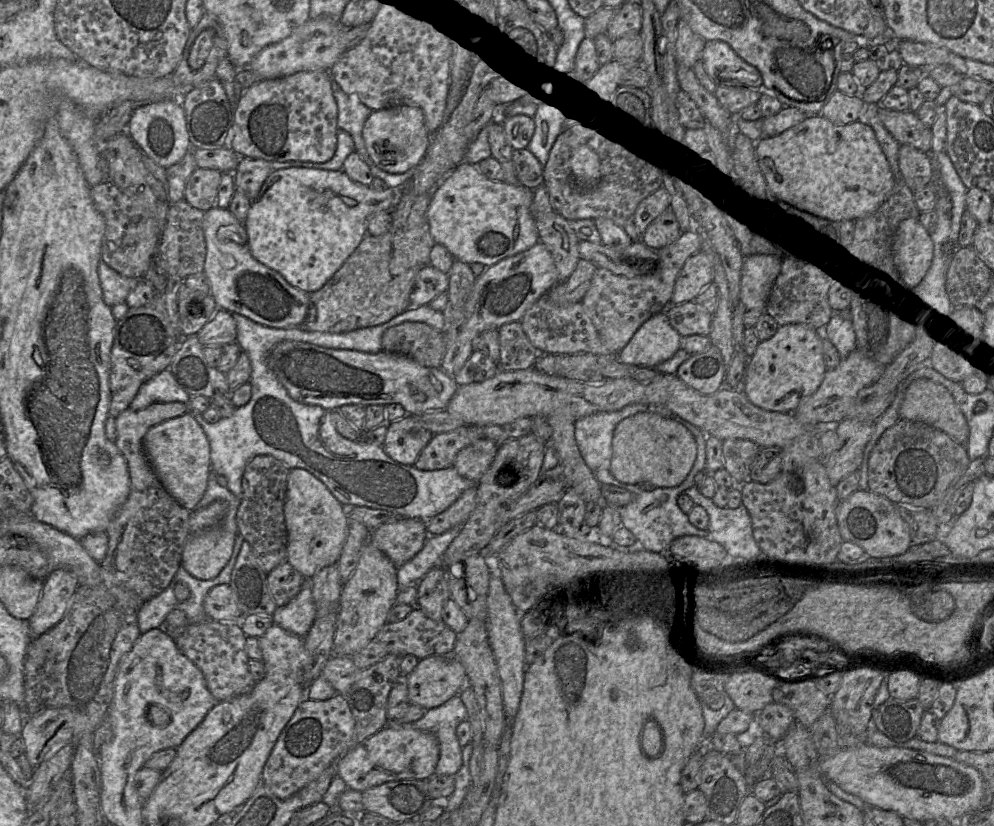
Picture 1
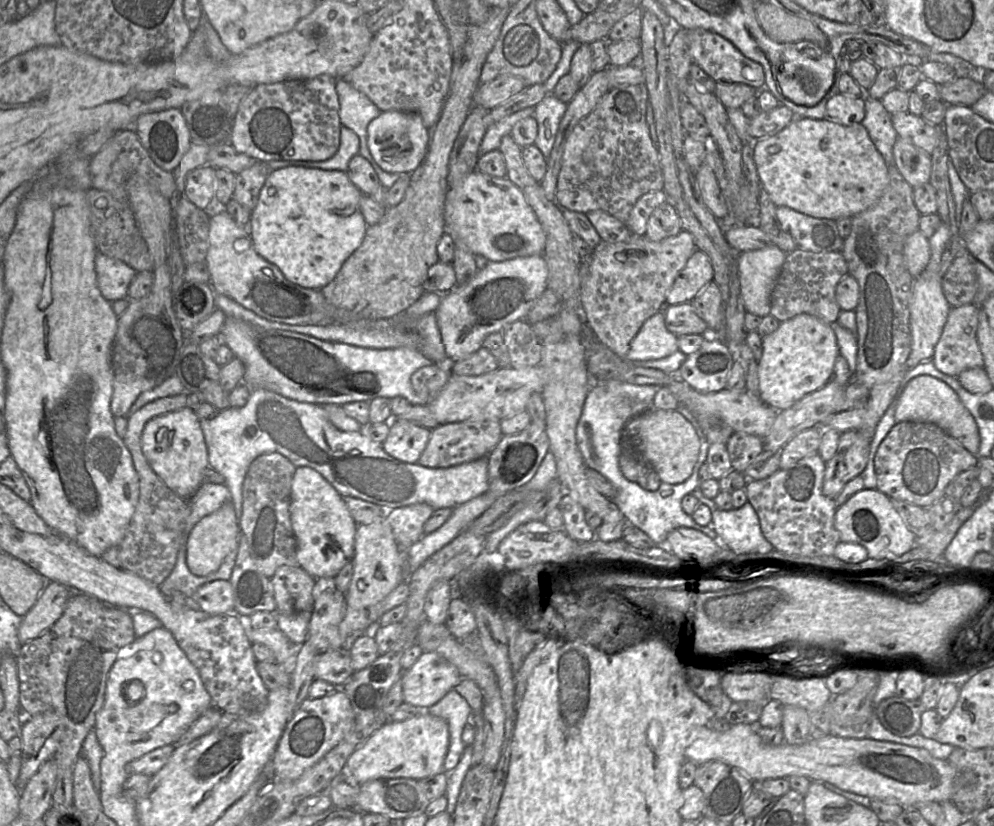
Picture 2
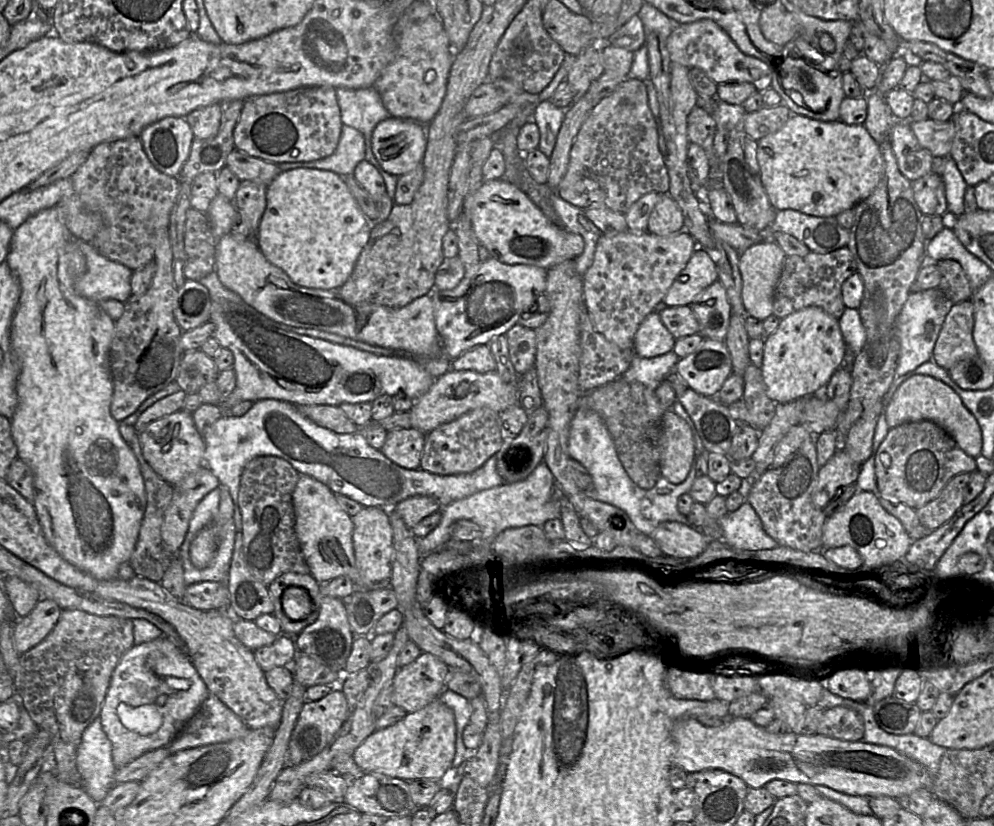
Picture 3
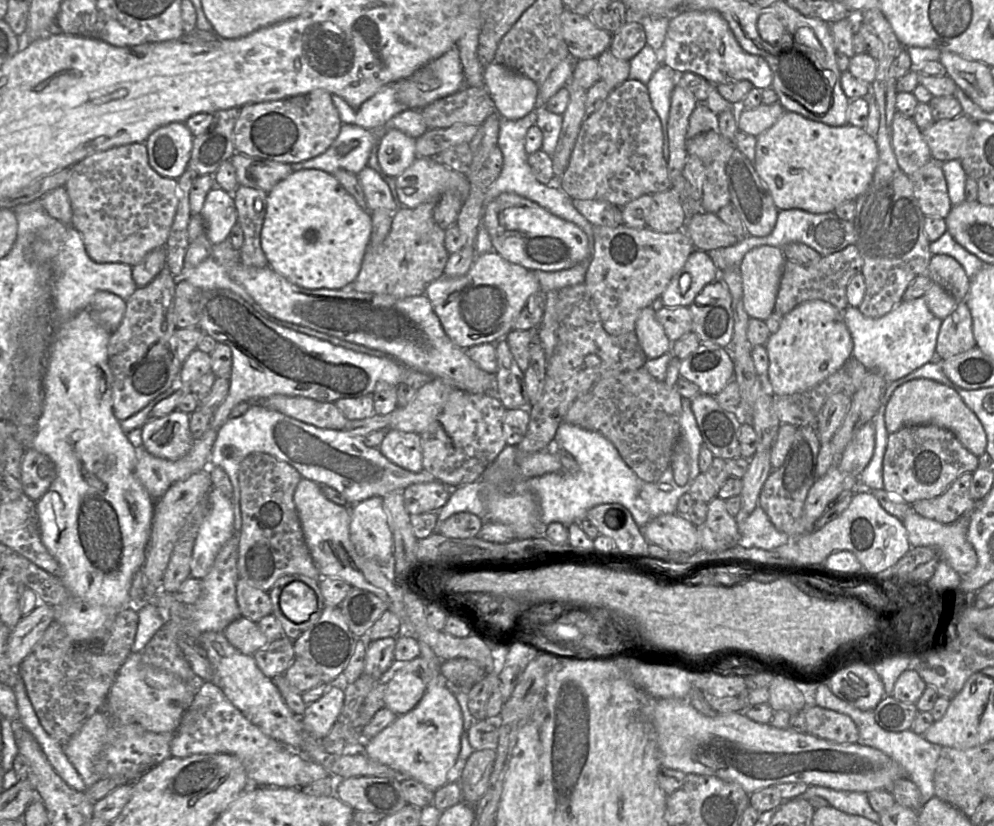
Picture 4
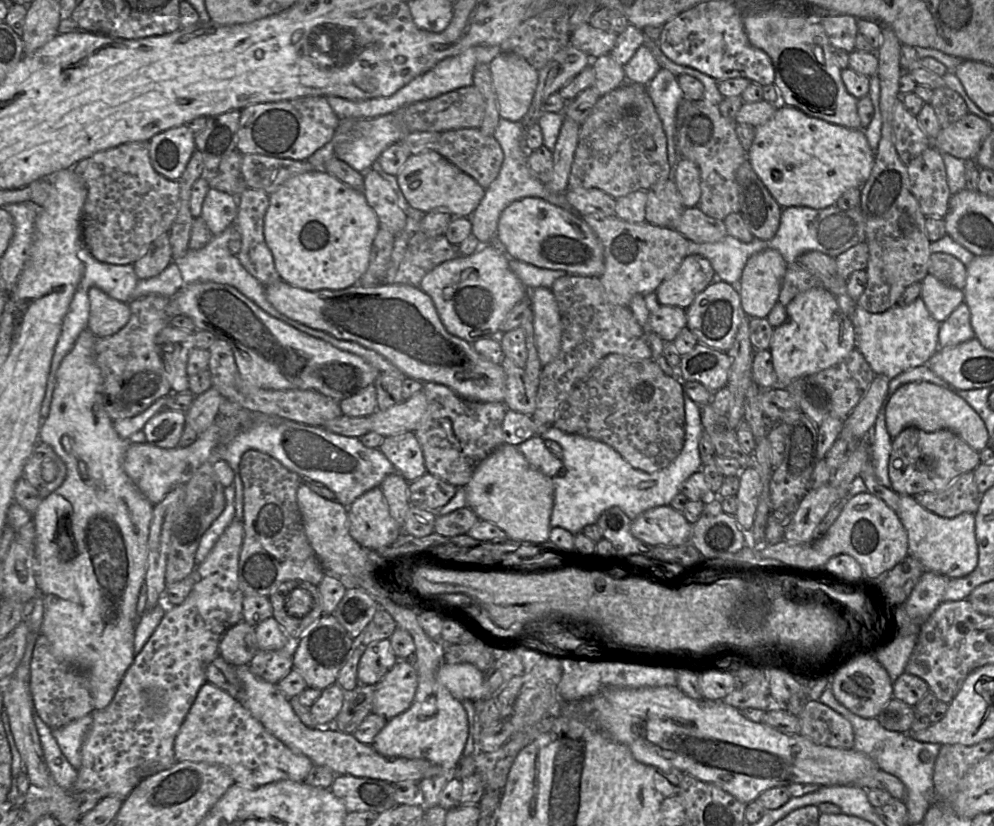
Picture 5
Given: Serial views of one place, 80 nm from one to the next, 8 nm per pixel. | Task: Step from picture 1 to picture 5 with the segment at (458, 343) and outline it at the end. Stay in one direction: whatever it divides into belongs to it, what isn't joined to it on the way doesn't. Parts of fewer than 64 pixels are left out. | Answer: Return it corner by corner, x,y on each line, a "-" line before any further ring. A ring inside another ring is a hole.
482,245
472,255
439,264
423,277
420,288
433,301
447,332
470,344
499,337
506,315
516,304
526,300
529,292
510,268
509,256
491,245

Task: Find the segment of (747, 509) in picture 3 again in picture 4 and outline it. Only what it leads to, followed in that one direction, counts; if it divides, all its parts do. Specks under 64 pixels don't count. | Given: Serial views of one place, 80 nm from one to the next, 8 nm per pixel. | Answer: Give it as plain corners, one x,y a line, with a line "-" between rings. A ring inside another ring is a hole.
759,505
747,518
737,521
737,526
740,533
737,545
745,548
774,550
789,541
789,536
775,528

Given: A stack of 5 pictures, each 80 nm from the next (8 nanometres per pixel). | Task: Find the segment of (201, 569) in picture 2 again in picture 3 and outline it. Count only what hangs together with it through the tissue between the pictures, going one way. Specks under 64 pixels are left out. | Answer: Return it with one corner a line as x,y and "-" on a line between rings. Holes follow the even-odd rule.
220,484
220,503
217,517
204,527
190,545
189,555
197,569
206,568
216,556
218,546
224,537
224,525
234,515
234,505
229,490

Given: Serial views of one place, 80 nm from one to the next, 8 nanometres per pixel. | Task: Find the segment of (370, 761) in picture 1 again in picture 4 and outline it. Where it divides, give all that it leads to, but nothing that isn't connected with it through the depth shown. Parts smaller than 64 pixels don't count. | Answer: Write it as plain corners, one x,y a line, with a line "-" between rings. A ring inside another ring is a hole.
419,642
420,656
424,658
430,669
430,680
419,703
406,714
399,715
385,729
365,742
367,755
372,760
387,765
401,777
410,777
425,785
434,793
451,780
451,776
459,769
458,756
461,749
463,732
463,715
461,707
454,695
452,687
441,672
442,660
424,642

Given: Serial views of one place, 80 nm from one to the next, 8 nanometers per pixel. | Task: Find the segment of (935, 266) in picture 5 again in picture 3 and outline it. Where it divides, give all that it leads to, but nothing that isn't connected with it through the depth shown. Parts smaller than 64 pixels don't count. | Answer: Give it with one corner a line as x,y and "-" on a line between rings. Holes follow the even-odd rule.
940,260
937,262
941,273
939,292
950,304
970,300
973,289
962,268
955,260

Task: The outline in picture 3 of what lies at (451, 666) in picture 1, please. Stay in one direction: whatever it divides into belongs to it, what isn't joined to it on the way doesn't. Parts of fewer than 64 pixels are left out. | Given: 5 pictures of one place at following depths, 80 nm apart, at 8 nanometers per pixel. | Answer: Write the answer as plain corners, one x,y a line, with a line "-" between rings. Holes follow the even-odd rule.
422,652
392,679
391,701
407,713
418,711
437,699
446,689
451,669
438,657

